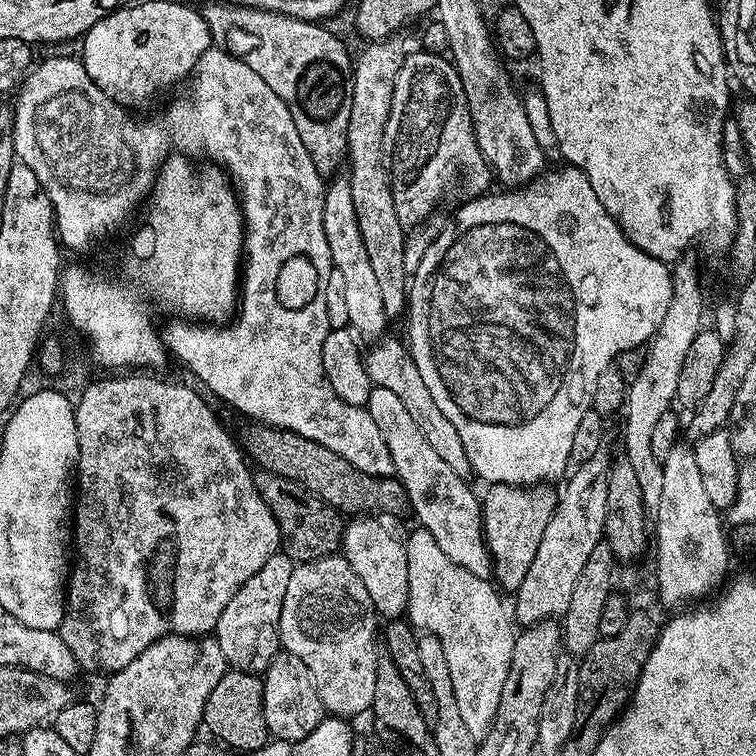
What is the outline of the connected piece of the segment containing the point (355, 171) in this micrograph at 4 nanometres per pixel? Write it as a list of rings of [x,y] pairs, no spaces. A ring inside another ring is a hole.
[[[397,34],[369,43],[360,60],[358,56],[355,61],[350,85],[352,101],[346,153],[346,166],[352,174],[347,181],[350,194],[354,197],[354,214],[358,214],[358,230],[362,230],[362,242],[378,281],[382,306],[386,306],[386,314],[390,318],[405,315],[410,291],[410,270],[406,266],[406,230],[402,222],[398,222],[398,214],[394,214],[394,194],[384,147],[384,127],[390,118],[394,82],[410,51],[410,45],[402,37]]]

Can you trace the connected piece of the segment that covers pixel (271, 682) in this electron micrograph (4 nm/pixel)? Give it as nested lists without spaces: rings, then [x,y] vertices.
[[[281,650],[262,673],[264,689],[262,690],[262,710],[266,714],[266,726],[269,737],[277,740],[300,740],[308,734],[326,716],[318,690],[306,662],[294,658],[294,654]]]

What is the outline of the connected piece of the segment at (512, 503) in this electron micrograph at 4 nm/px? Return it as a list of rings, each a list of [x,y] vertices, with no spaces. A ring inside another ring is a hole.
[[[547,483],[535,486],[488,484],[486,490],[488,493],[482,496],[484,540],[488,544],[488,553],[492,555],[494,580],[505,593],[515,594],[530,571],[534,554],[538,554],[542,533],[556,509],[558,492]]]

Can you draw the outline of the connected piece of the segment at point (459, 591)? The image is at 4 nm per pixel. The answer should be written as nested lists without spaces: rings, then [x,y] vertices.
[[[417,527],[409,531],[408,552],[409,600],[406,619],[413,629],[436,636],[438,642],[442,642],[462,722],[470,738],[482,741],[494,722],[502,686],[510,670],[514,642],[518,639],[517,633],[512,633],[514,620],[509,605],[508,608],[504,605],[505,597],[491,579],[478,578],[470,574],[470,570],[462,570],[462,566],[450,562],[425,528]]]

